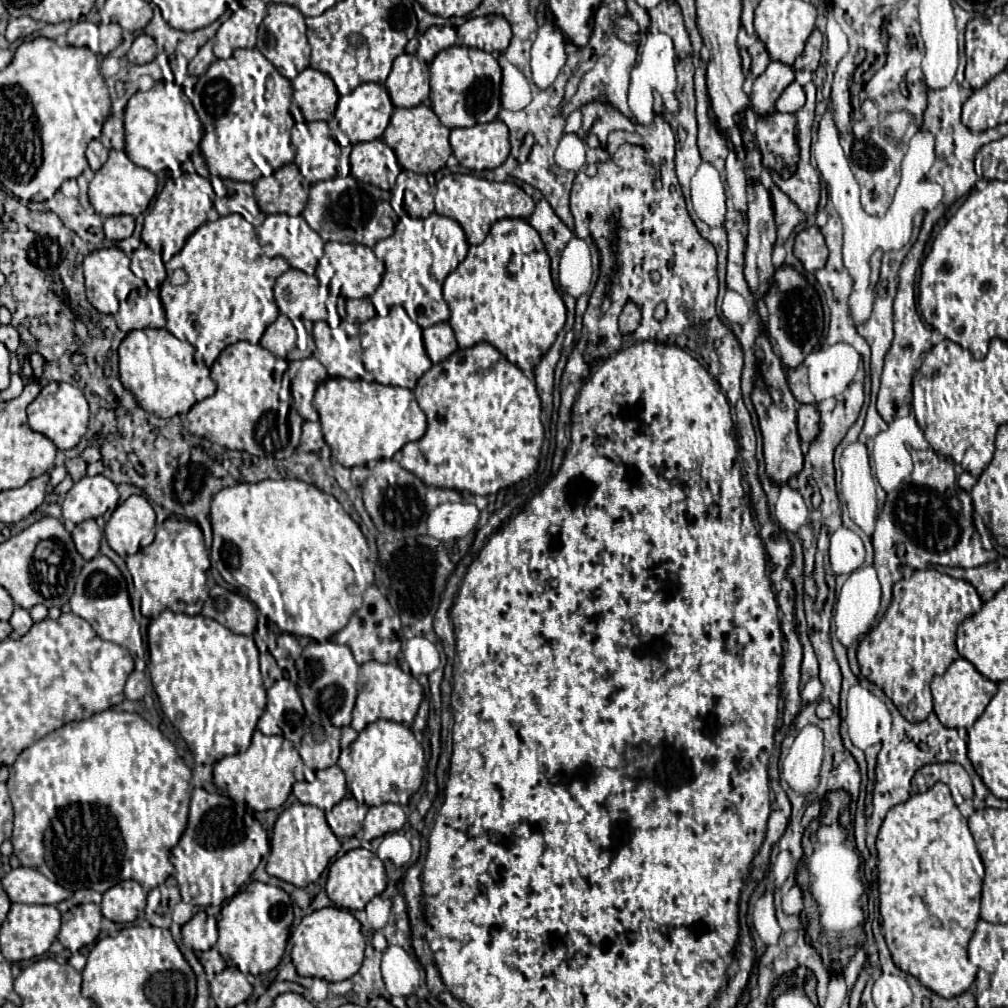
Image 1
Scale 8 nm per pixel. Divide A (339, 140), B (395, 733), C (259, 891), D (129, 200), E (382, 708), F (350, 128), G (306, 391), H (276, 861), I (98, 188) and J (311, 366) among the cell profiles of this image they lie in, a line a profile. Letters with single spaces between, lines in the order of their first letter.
A
B
C
D I
E
F
G J
H

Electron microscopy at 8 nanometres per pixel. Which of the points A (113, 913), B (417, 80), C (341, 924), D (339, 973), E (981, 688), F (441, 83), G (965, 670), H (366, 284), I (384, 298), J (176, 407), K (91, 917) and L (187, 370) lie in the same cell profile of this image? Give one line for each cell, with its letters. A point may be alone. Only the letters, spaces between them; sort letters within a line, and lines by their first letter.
A
B
C D
E G
F
H
I
J L
K

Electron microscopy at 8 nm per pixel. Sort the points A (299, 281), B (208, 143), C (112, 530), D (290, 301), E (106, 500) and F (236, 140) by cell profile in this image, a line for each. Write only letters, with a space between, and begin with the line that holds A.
A D
B F
C
E

